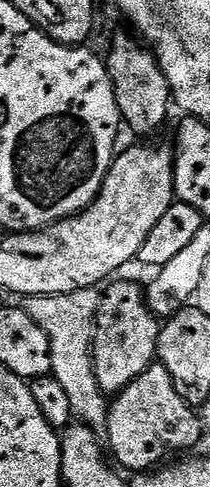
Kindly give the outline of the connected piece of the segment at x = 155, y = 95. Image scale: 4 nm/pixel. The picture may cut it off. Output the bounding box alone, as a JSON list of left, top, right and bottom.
[107,33,173,139]

